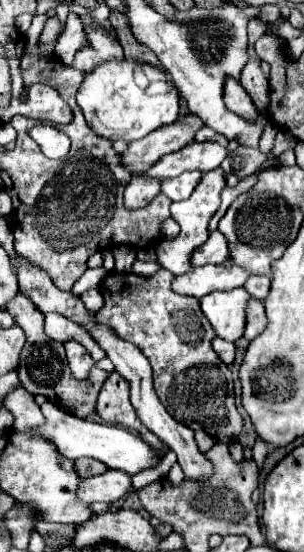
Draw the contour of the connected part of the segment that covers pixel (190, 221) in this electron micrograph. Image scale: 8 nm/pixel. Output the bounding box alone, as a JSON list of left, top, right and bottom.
[155,170,225,274]

